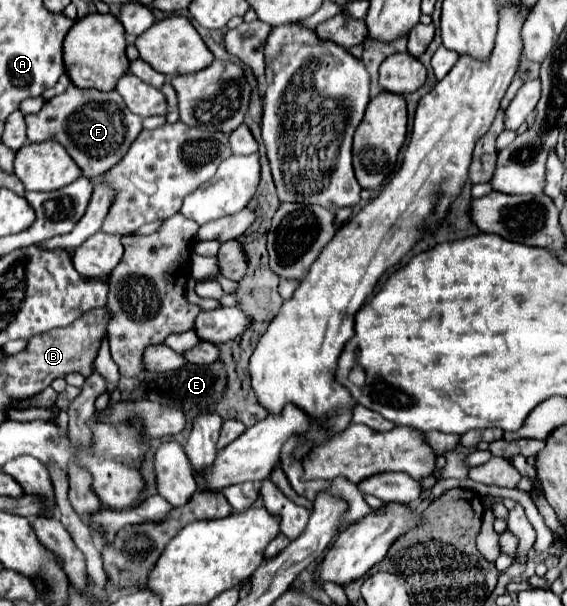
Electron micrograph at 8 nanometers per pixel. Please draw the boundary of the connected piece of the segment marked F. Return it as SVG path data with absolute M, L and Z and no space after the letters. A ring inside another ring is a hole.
M73 83L61 95L45 101L39 113L25 115L27 139L31 143L41 143L47 139L59 141L89 179L103 175L123 157L123 153L127 153L143 129L141 121L143 119L139 115L127 109L117 91L103 93L97 89L79 89Z

